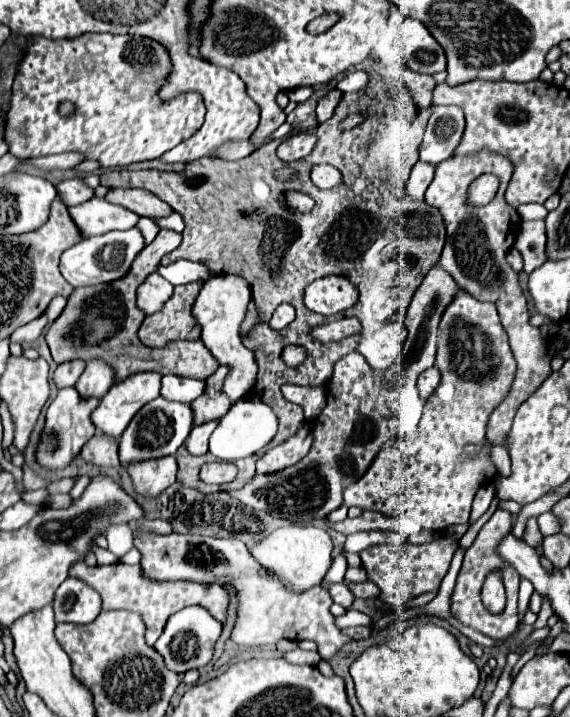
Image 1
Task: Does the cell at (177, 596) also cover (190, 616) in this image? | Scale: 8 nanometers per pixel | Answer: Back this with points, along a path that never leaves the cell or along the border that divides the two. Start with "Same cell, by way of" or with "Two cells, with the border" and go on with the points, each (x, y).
Two cells, with the border (154, 647), (154, 644), (162, 635), (170, 616), (173, 616), (186, 606), (200, 605), (208, 609), (209, 613), (219, 620), (219, 623), (223, 623)

